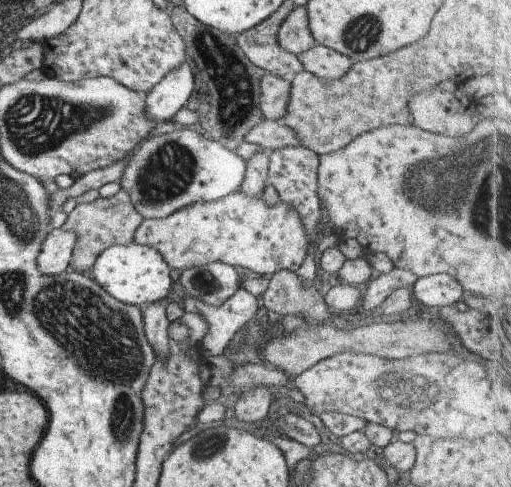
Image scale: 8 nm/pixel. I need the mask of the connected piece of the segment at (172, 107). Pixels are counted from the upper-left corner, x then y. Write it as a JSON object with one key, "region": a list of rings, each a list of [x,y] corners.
{"region":[[[183,60],[183,64],[167,72],[147,93],[147,118],[155,122],[173,121],[174,116],[187,104],[195,90],[195,80],[193,80],[193,70],[191,64]]]}

